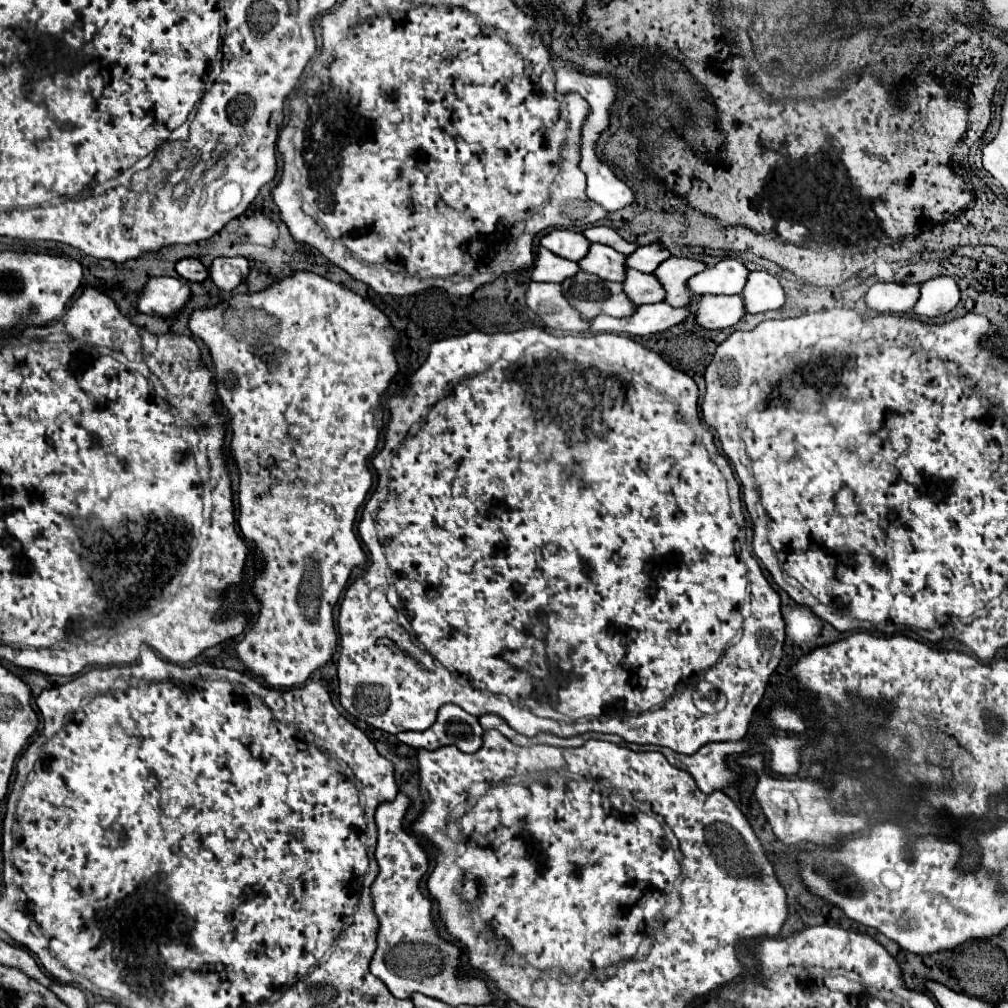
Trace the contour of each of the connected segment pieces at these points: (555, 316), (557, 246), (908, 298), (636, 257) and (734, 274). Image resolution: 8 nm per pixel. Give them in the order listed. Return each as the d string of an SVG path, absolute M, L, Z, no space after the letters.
M529 283L527 291L525 291L525 301L527 301L527 307L537 313L543 323L547 327L553 327L553 329L561 329L561 331L585 331L589 327L589 321L587 319L581 319L579 313L565 301L563 293L561 293L561 287L557 283Z
M553 229L545 233L541 237L541 245L569 261L579 261L589 251L589 241L583 237L583 233L571 229Z
M875 283L865 295L865 305L873 315L881 313L901 315L915 305L917 297L919 297L919 285Z
M645 245L645 247L635 249L625 259L625 267L637 269L641 273L653 273L657 269L657 265L661 261L665 261L667 257L671 257L671 253L667 249L663 249L661 245Z
M723 259L693 275L687 285L693 295L735 295L741 293L749 269L737 259Z

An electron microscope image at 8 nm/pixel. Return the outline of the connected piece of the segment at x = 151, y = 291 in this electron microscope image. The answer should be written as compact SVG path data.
M151 277L137 295L137 309L147 315L171 317L191 297L185 283L173 277Z

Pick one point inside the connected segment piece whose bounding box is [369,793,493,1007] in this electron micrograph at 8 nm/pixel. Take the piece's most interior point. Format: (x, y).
(410, 957)

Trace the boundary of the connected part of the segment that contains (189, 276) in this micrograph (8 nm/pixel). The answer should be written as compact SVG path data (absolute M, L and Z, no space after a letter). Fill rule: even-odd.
M179 259L177 263L175 263L175 269L177 269L177 273L183 277L183 279L187 279L187 281L197 281L197 283L201 283L207 275L209 275L209 271L201 265L201 261L199 259Z

